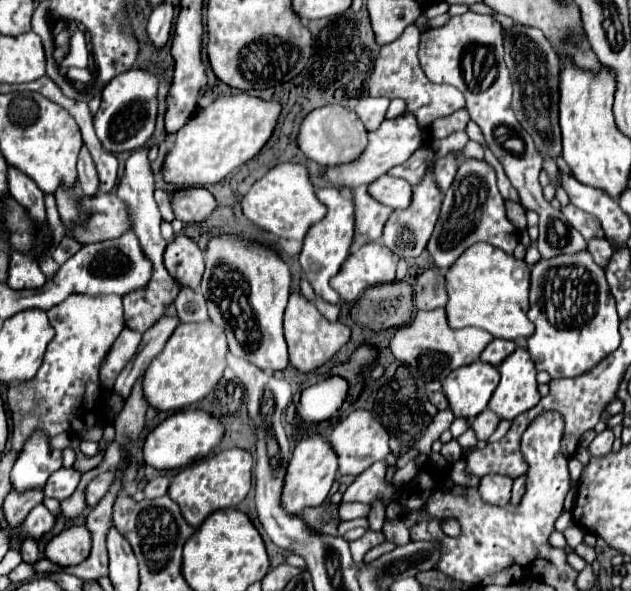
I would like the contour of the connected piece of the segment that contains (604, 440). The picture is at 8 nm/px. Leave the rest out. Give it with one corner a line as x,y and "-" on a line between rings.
604,429
590,443
590,455
606,455
606,453
610,453
612,451
612,443
614,443
614,433
610,429

